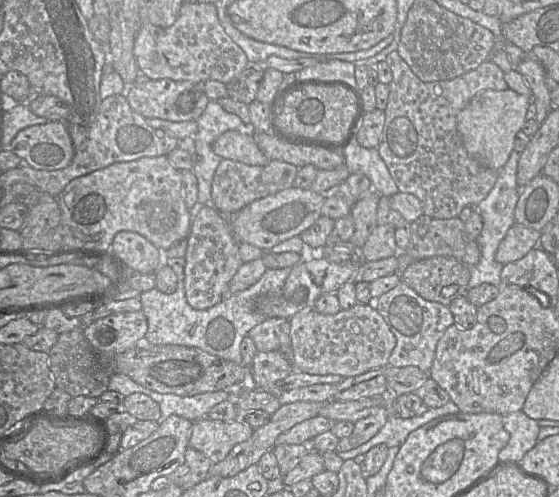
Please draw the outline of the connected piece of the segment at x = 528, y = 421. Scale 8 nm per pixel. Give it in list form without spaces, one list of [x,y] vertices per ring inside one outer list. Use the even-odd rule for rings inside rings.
[[[522,410],[503,415],[503,425],[510,437],[499,452],[498,460],[502,461],[502,464],[521,464],[525,453],[538,442],[540,426]]]

